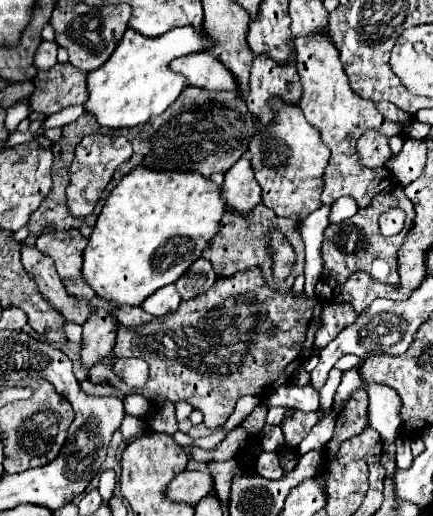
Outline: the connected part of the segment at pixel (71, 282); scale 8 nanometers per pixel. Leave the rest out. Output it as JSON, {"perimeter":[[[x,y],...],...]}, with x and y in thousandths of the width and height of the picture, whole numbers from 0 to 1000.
{"perimeter":[[[141,446],[141,450],[118,450],[99,453],[85,461],[81,473],[95,488],[118,496],[127,504],[132,527],[150,550],[150,562],[159,574],[215,581],[215,558],[196,547],[187,531],[192,516],[192,484],[201,477],[201,461],[187,457],[182,446]]]}

